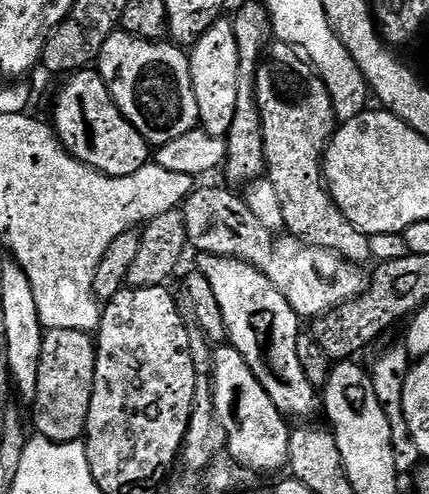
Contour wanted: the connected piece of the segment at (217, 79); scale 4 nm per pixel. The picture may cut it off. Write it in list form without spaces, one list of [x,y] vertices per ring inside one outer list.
[[[218,18],[212,25],[191,45],[188,56],[188,73],[192,79],[192,93],[198,106],[196,119],[199,127],[206,134],[224,138],[231,128],[231,122],[237,117],[238,103],[236,100],[236,68],[239,65],[239,52],[232,32],[232,21],[228,18]]]

